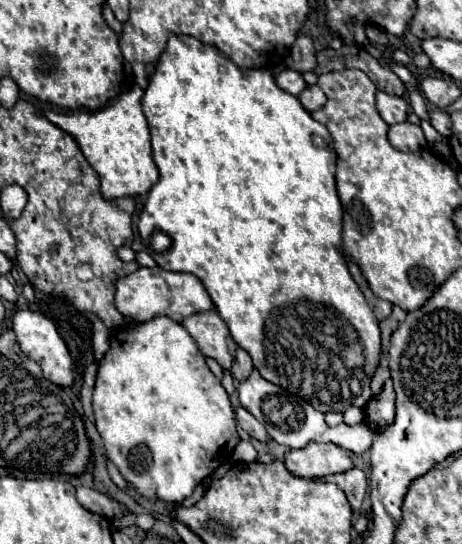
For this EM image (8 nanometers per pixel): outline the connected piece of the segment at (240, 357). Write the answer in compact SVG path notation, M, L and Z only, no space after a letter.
M238 347L238 351L236 351L236 361L234 361L234 365L232 365L232 377L234 377L236 381L244 381L244 379L252 373L252 369L254 369L252 357L248 355L248 351L244 351L244 349Z

